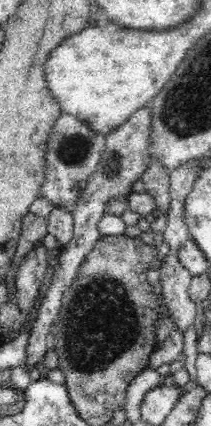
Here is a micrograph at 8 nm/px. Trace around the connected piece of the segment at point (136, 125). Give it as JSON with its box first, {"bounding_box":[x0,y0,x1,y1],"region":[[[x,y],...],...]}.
{"bounding_box":[26,105,152,371],"region":[[[147,105],[136,110],[121,126],[114,128],[105,138],[105,149],[101,154],[99,167],[89,179],[84,192],[74,204],[74,231],[72,242],[59,251],[59,264],[55,266],[54,276],[48,286],[46,295],[38,308],[36,320],[32,325],[28,344],[26,346],[26,371],[36,368],[42,362],[43,356],[49,349],[47,345],[48,334],[51,334],[51,326],[56,322],[62,306],[62,298],[66,289],[76,278],[77,268],[85,259],[85,256],[93,250],[96,242],[101,238],[97,225],[100,219],[107,213],[110,202],[126,202],[132,194],[134,183],[142,180],[148,165],[152,160],[152,106]]]}

